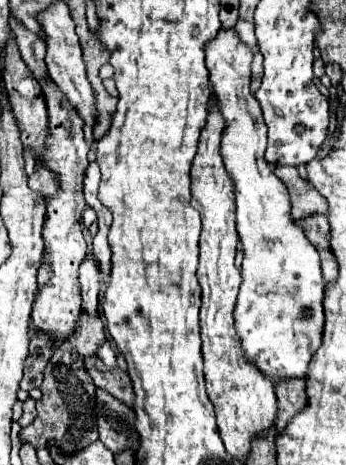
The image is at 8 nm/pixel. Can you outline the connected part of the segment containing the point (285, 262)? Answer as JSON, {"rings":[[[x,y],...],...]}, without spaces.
{"rings":[[[219,29],[217,37],[205,43],[207,69],[209,79],[213,83],[213,91],[219,103],[219,111],[227,121],[225,135],[221,139],[221,155],[227,171],[235,181],[235,199],[237,199],[237,233],[245,251],[245,259],[241,265],[243,285],[239,291],[237,307],[235,307],[235,327],[241,337],[241,349],[245,355],[257,363],[257,367],[277,385],[277,381],[289,377],[305,377],[311,355],[321,345],[321,329],[323,329],[323,295],[325,281],[321,273],[319,253],[303,235],[303,229],[291,219],[289,195],[269,165],[263,161],[265,153],[265,123],[261,121],[261,107],[257,99],[249,91],[251,81],[251,59],[253,51],[247,43],[243,43],[235,29]]]}

